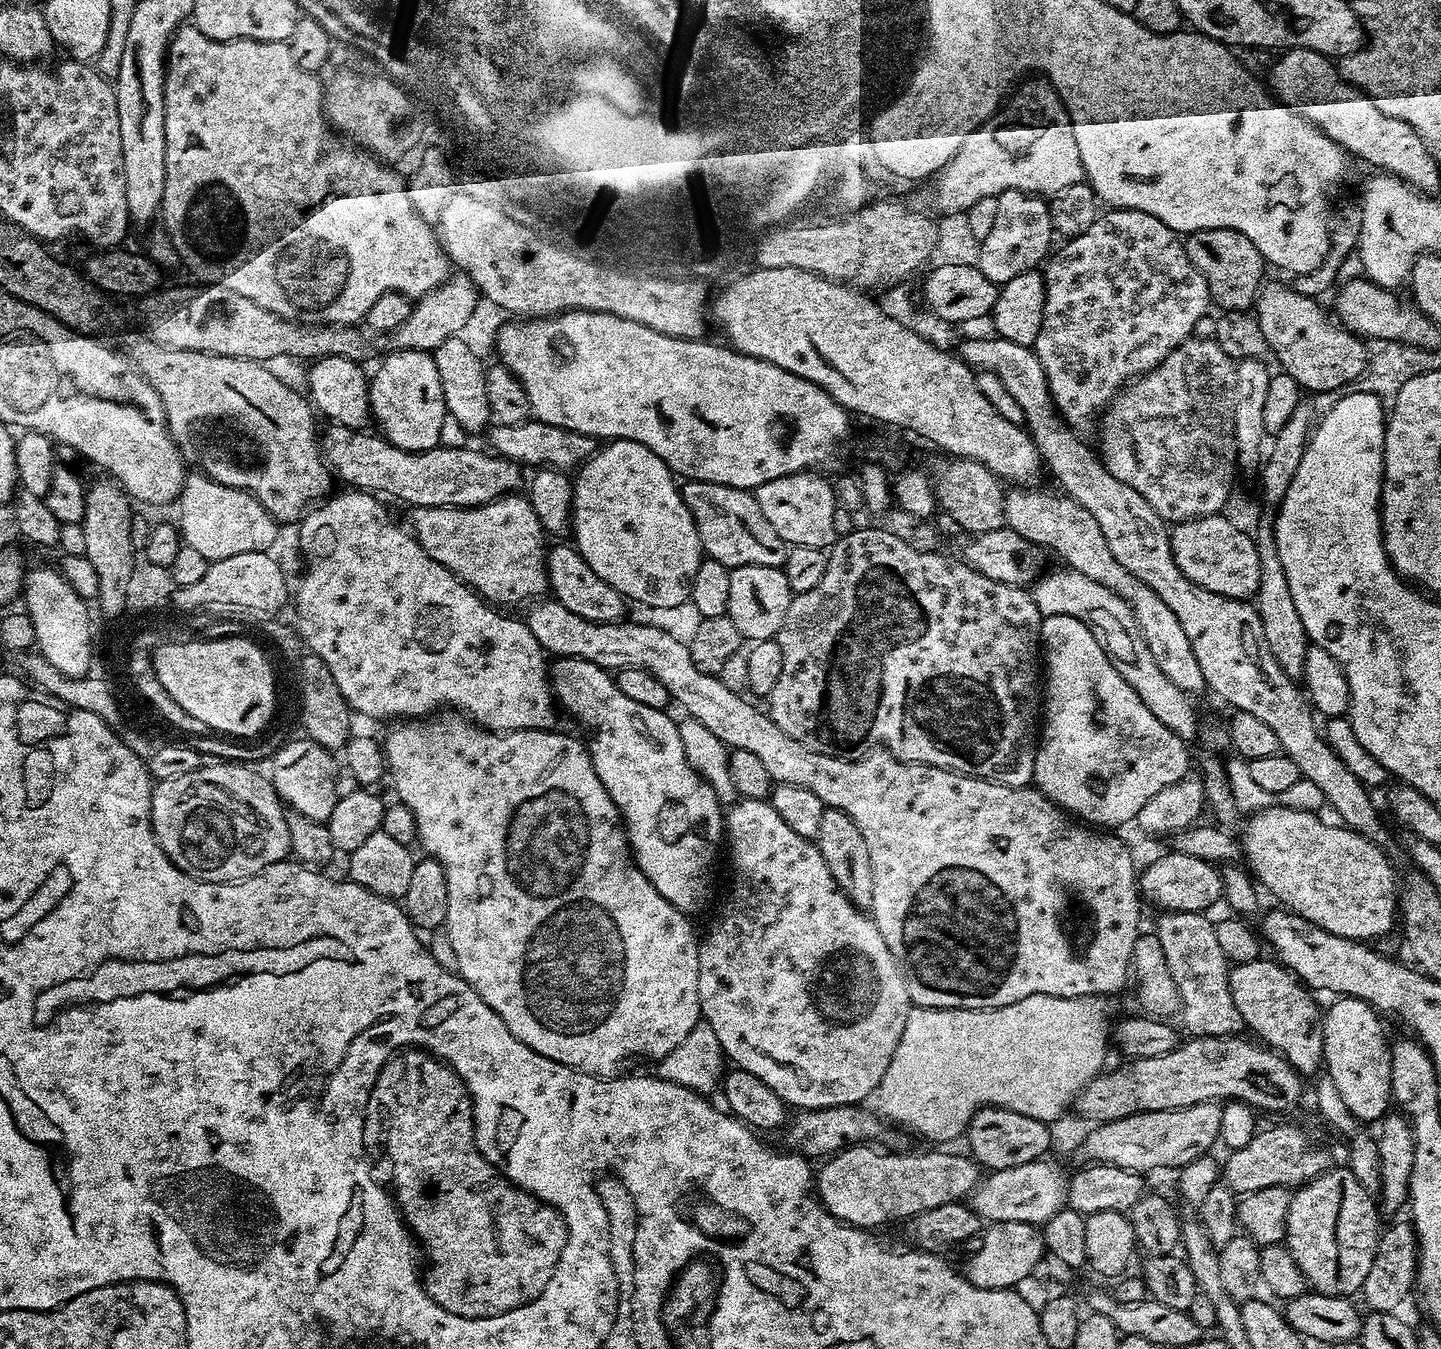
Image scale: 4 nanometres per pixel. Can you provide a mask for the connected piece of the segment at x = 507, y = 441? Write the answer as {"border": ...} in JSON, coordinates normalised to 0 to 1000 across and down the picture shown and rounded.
{"border":[[[367,310],[359,316],[346,314],[339,317],[337,320],[338,323],[339,329],[338,331],[350,341],[357,341],[362,345],[366,345],[366,344],[380,345],[392,351],[402,348],[415,332],[414,327],[410,323],[405,323],[398,319],[393,319],[390,316],[380,314],[371,310]]]}

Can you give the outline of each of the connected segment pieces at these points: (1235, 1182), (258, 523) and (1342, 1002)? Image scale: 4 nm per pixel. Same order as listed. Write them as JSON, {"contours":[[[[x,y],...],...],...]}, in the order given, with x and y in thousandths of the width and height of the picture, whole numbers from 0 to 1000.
{"contours":[[[[885,833],[883,836],[872,838],[870,844],[867,844],[867,847],[865,847],[865,850],[853,853],[852,863],[849,864],[848,872],[853,881],[858,885],[865,885],[867,884],[872,884],[879,879],[890,879],[895,882],[899,882],[904,878],[908,878],[913,872],[917,872],[925,865],[926,860],[924,857],[916,848],[908,845],[908,842],[902,836],[899,836],[897,833]]],[[[138,348],[128,352],[124,374],[124,391],[127,403],[135,405],[146,417],[160,414],[162,411],[186,409],[192,400],[193,386],[173,365],[154,360]]],[[[930,738],[917,750],[918,791],[925,800],[934,823],[944,832],[960,830],[966,818],[966,778],[954,747],[941,738]]]]}

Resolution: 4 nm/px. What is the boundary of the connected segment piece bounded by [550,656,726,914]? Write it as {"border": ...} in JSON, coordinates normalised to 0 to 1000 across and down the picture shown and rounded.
{"border":[[[395,486],[384,489],[382,492],[382,502],[388,524],[389,526],[391,524],[405,539],[405,543],[408,545],[407,554],[411,560],[412,571],[418,580],[418,583],[421,583],[421,589],[423,589],[423,592],[427,595],[427,599],[430,601],[430,607],[434,615],[436,628],[438,631],[439,637],[444,643],[446,648],[454,657],[454,660],[457,660],[457,663],[459,663],[459,666],[462,666],[462,669],[465,669],[471,676],[480,678],[480,675],[488,669],[489,663],[491,661],[491,652],[494,649],[494,640],[497,638],[497,628],[499,626],[500,628],[501,623],[504,620],[504,602],[500,595],[500,592],[497,591],[495,585],[482,572],[479,568],[479,565],[476,565],[476,556],[473,554],[471,536],[468,533],[466,534],[463,531],[464,529],[463,527],[452,525],[451,523],[446,523],[444,521],[434,517],[434,514],[432,514],[432,511],[429,511],[425,499],[421,495],[412,494],[412,491],[407,491]]]}

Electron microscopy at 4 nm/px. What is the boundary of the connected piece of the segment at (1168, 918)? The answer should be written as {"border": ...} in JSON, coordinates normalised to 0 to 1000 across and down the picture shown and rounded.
{"border":[[[806,675],[805,680],[802,682],[802,688],[801,693],[804,695],[804,698],[806,698],[806,705],[809,707],[809,716],[812,716],[812,723],[815,724],[815,731],[817,731],[817,737],[819,738],[819,749],[818,755],[822,755],[822,759],[825,762],[828,769],[831,768],[856,768],[858,767],[864,761],[862,752],[857,747],[856,741],[854,739],[854,728],[852,727],[852,721],[854,718],[854,712],[851,710],[851,707],[848,707],[848,701],[845,698],[845,692],[844,692],[844,686],[835,676],[809,676]]]}

